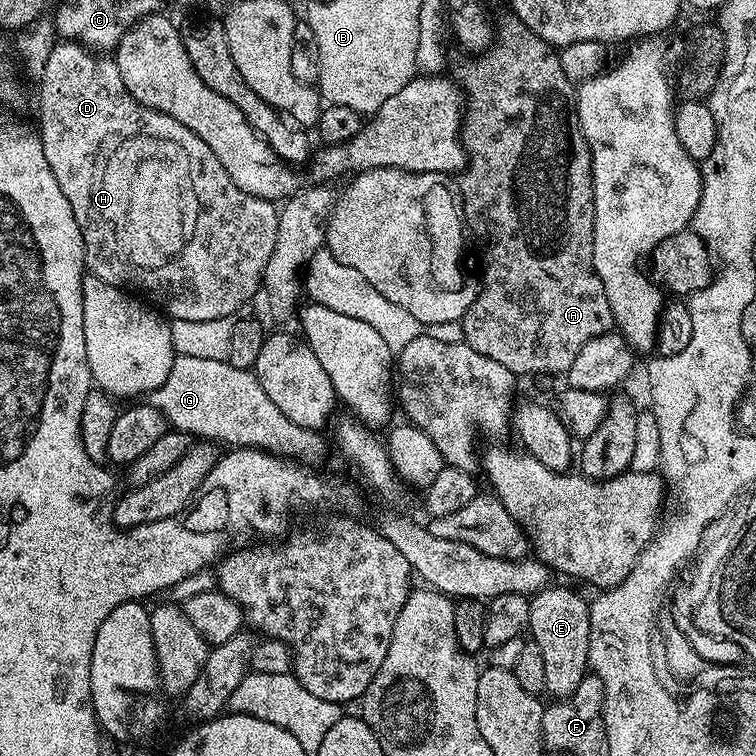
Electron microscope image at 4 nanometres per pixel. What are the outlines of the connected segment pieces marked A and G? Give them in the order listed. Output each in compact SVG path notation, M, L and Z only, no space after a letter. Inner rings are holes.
M511 14L494 28L494 39L479 54L469 55L456 68L454 79L464 93L462 109L462 139L466 153L466 163L458 176L458 199L466 221L466 228L488 247L488 257L484 260L484 280L479 281L478 291L470 310L466 310L462 321L464 329L463 343L468 344L478 354L486 354L486 358L494 358L501 366L506 366L518 378L536 376L539 372L560 372L566 374L570 370L570 362L574 362L578 350L590 342L590 338L598 338L603 332L613 331L614 321L610 310L610 301L606 298L606 290L602 286L602 278L594 270L594 190L592 189L592 155L584 137L582 126L576 113L576 97L573 81L569 80L557 49L548 44L534 30Z
M177 355L166 380L150 393L150 402L175 431L187 432L189 437L204 442L261 448L263 452L275 452L304 462L316 462L312 460L328 452L328 444L317 429L290 422L290 418L270 402L255 371L230 366L227 359L215 361Z

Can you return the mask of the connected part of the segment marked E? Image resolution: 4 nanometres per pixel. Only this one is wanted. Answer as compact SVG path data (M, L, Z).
M541 588L529 599L530 638L542 650L546 670L546 692L549 697L559 698L574 694L578 682L589 675L588 655L590 654L590 604L572 588Z

